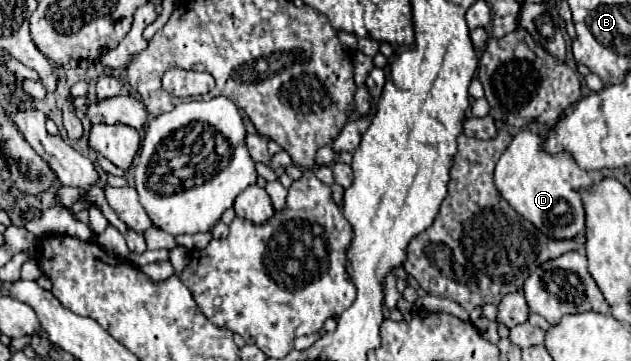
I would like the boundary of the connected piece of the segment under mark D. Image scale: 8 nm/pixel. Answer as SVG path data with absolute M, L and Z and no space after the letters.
M527 130L519 132L495 166L495 188L515 212L529 220L537 230L545 230L547 238L577 238L585 232L585 210L577 190L591 186L593 178L589 172L581 170L567 152L551 156L541 150L541 144L543 138L539 134Z

